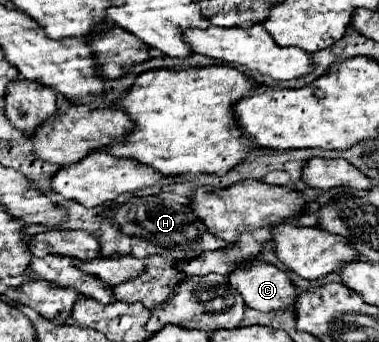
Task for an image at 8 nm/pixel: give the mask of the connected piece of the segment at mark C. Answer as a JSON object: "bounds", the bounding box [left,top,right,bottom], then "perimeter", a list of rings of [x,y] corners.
{"bounds":[230,261,298,313],"perimeter":[[[264,261],[240,265],[230,275],[230,285],[244,297],[248,307],[264,313],[290,309],[296,305],[298,297],[290,277]]]}

